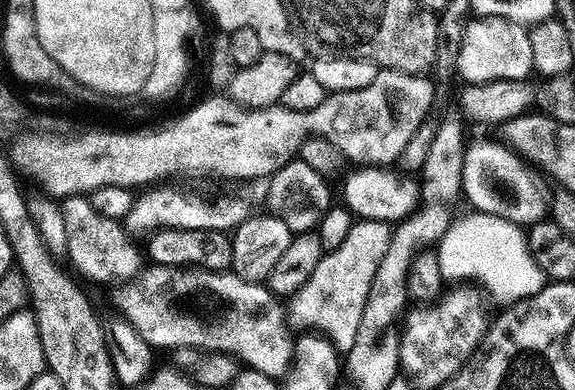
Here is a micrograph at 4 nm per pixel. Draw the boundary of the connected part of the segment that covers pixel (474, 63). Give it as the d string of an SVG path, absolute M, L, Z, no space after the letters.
M477 17L470 20L465 27L457 71L460 80L471 85L526 80L534 72L529 29L501 17Z

